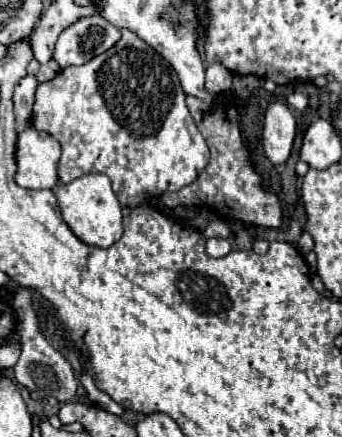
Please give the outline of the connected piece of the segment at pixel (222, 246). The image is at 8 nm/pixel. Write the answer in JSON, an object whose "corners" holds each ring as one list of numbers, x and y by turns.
{"corners":[[212,237,206,241,206,253,210,257,224,257,232,251,232,245,226,241,226,239,220,239,220,237]]}

